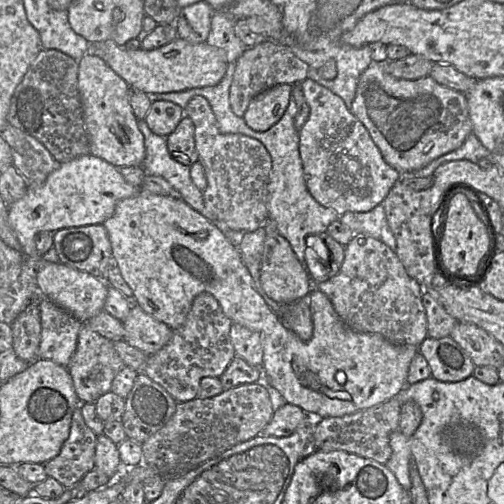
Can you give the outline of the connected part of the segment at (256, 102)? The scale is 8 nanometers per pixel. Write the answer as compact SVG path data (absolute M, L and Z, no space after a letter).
M280 84L254 97L243 116L254 131L264 132L276 124L287 109L293 85Z

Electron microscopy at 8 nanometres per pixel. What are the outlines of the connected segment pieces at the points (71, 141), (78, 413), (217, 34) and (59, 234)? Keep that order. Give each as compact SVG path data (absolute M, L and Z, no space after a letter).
M42 49L11 98L8 125L34 137L62 164L90 153L78 91L78 61L54 49Z
M80 404L73 412L70 434L60 453L44 464L48 477L56 479L65 489L76 486L95 468L97 438L86 425Z
M215 10L211 19L210 33L205 41L223 50L228 63L236 62L247 48L234 32L237 20L228 11Z
M102 224L64 228L54 233L59 262L104 279L113 263L112 247Z

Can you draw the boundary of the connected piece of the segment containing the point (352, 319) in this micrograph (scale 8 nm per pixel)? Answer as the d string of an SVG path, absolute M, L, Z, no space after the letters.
M355 234L345 246L338 274L314 286L331 301L341 320L361 333L376 333L398 344L420 346L427 335L422 285L410 277L395 251L378 239Z

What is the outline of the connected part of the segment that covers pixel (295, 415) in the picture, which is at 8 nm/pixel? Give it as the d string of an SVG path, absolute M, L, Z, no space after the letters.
M285 402L274 411L271 421L260 435L287 437L300 427L316 426L322 419L317 414L307 414L300 407Z

